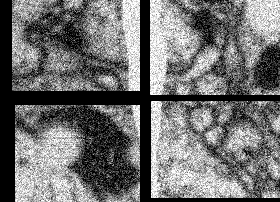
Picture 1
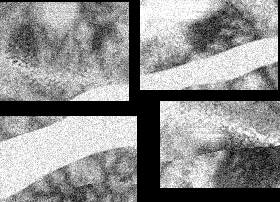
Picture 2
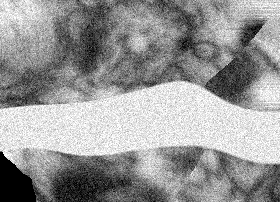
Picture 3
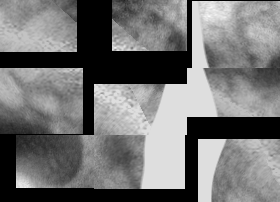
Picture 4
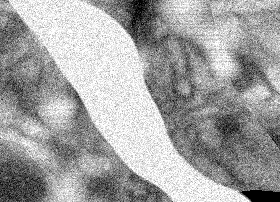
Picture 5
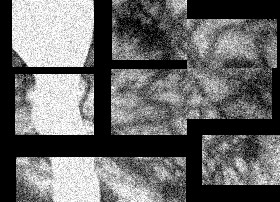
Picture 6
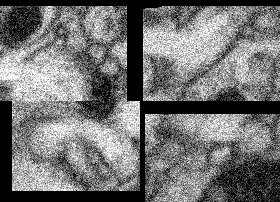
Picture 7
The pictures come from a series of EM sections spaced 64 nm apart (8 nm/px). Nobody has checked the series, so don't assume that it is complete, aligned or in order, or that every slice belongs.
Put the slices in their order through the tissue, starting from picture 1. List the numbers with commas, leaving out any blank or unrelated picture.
1, 2, 7, 4, 3, 5, 6

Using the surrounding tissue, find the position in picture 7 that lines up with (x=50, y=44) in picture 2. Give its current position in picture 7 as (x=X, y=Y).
(x=259, y=96)

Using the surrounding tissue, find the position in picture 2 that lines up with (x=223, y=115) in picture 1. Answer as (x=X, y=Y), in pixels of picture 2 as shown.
(x=107, y=157)

